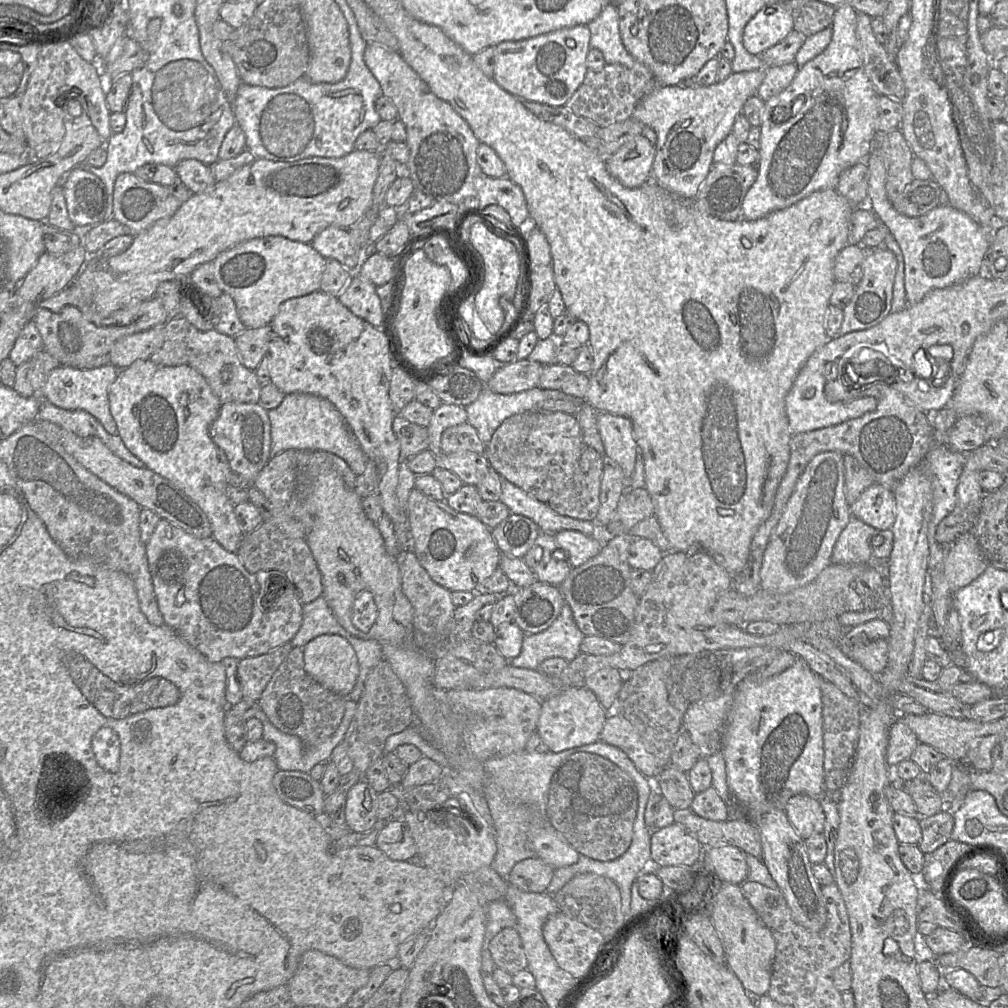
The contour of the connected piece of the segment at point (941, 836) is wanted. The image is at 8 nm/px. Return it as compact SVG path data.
M944 808L932 816L919 818L922 838L918 846L924 854L935 851L951 839L954 816L950 808Z

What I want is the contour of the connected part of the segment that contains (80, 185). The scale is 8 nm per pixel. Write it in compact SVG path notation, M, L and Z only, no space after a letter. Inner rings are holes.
M80 166L73 168L63 185L70 220L75 226L98 225L112 218L113 201L107 204L107 190L100 178Z

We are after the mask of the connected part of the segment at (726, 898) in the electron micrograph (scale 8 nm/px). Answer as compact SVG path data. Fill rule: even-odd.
M721 883L711 890L703 905L721 939L726 965L742 983L746 992L758 996L766 995L770 986L776 944L769 929L745 898L741 886Z

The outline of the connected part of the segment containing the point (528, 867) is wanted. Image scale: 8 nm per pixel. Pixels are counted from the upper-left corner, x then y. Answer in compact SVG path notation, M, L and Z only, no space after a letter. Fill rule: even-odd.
M532 857L517 863L507 882L525 892L548 892L554 872L552 866L539 857Z

